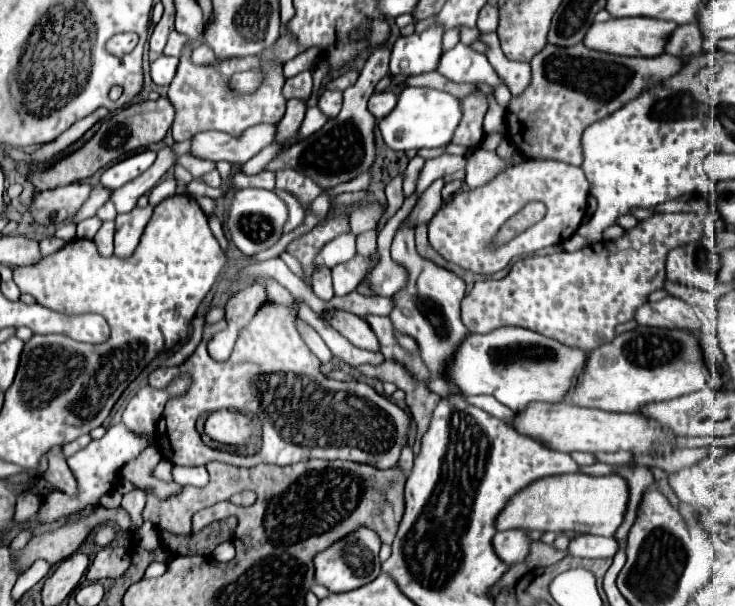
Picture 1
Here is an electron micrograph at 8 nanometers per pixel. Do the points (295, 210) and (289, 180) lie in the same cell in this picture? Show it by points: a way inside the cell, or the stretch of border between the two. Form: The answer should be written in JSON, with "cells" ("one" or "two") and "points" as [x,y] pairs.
{"cells":"two","points":[[274,189],[289,191],[290,194],[293,194],[302,203],[302,206],[305,210]]}

